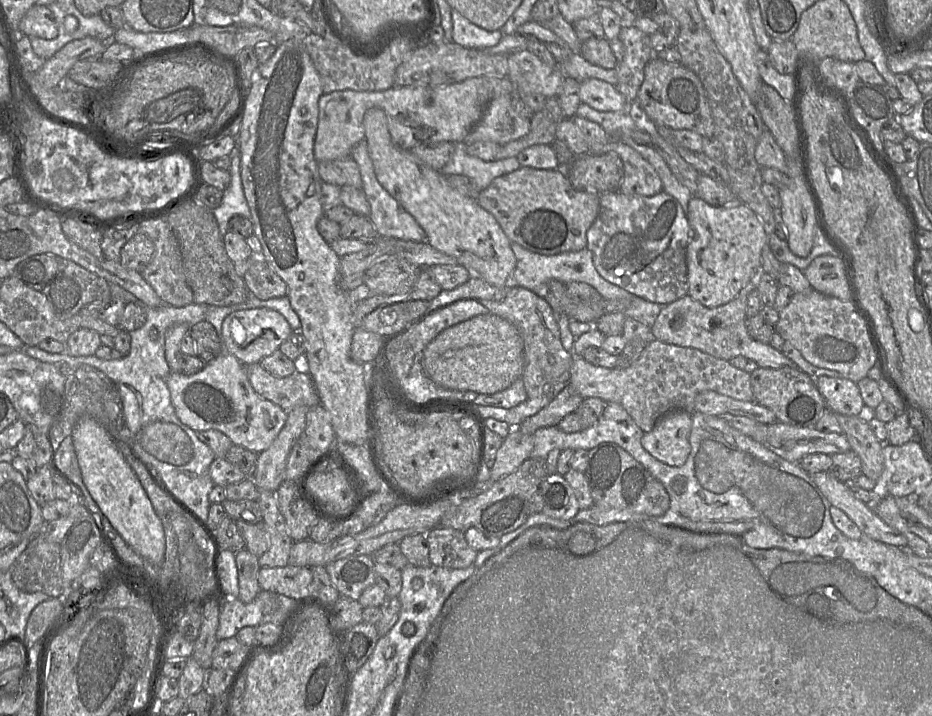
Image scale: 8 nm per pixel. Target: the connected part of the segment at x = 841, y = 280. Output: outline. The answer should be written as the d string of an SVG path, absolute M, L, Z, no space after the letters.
M818 256L803 273L814 290L842 301L848 301L849 291L843 263L838 256Z

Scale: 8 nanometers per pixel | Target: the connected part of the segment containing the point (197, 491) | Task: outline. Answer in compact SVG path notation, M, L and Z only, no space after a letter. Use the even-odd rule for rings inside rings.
M162 301L162 304L158 307L146 307L146 321L143 326L129 332L131 346L127 355L116 360L104 360L95 355L79 356L74 357L74 359L60 361L59 363L67 363L70 366L90 365L105 373L115 383L122 401L125 422L130 432L133 456L140 463L145 464L153 470L164 486L177 499L186 504L210 531L215 533L215 530L210 529L207 524L210 506L208 496L214 487L214 483L209 475L209 468L215 459L215 455L210 447L198 438L197 432L183 424L175 413L167 385L167 380L171 372L165 358L164 347L165 333L169 327L180 323L185 323L191 327L200 321L206 320L205 317L208 306L207 304L196 304L192 302L183 307L175 307ZM152 328L156 328L158 331L155 340L149 336L149 331Z

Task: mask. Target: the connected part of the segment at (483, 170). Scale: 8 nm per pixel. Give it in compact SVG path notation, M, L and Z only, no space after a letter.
M461 142L454 143L454 150L449 161L439 172L444 176L466 176L474 182L478 191L481 191L495 178L509 174L520 167L516 157L486 162L471 156L466 151L466 144Z

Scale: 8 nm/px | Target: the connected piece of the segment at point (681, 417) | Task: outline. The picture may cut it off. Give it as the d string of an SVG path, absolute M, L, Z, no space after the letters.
M683 410L668 412L656 422L650 432L644 433L641 444L657 460L680 467L691 451L691 425L691 414Z

